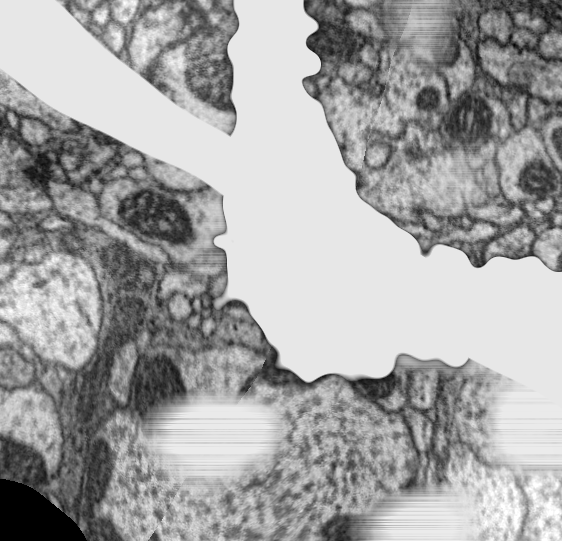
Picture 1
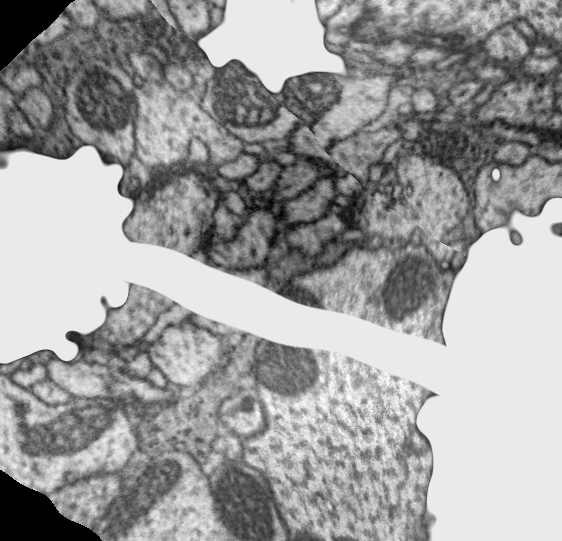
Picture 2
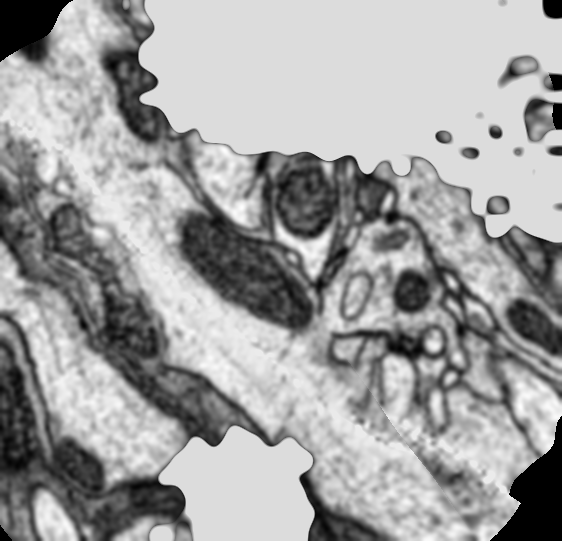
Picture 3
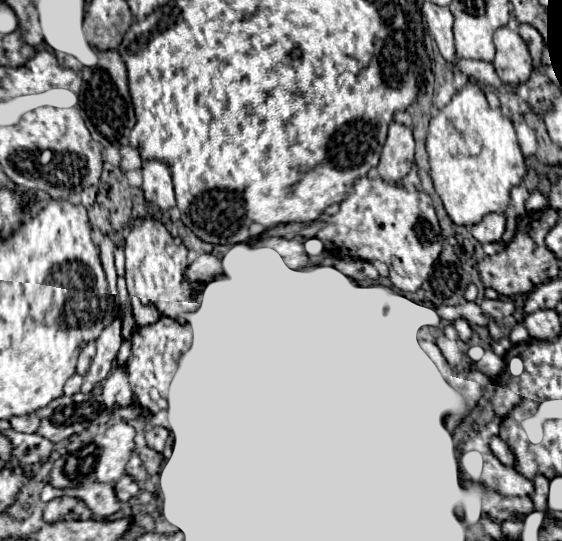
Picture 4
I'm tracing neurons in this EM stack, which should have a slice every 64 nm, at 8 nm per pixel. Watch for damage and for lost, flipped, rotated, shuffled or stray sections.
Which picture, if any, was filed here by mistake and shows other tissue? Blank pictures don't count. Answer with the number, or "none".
3

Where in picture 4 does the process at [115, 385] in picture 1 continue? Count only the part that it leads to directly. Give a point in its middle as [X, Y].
[398, 154]

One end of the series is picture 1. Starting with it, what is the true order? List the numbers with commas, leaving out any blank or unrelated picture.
1, 2, 4

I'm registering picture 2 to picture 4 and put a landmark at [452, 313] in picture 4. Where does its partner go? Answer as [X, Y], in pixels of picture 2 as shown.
[425, 115]

